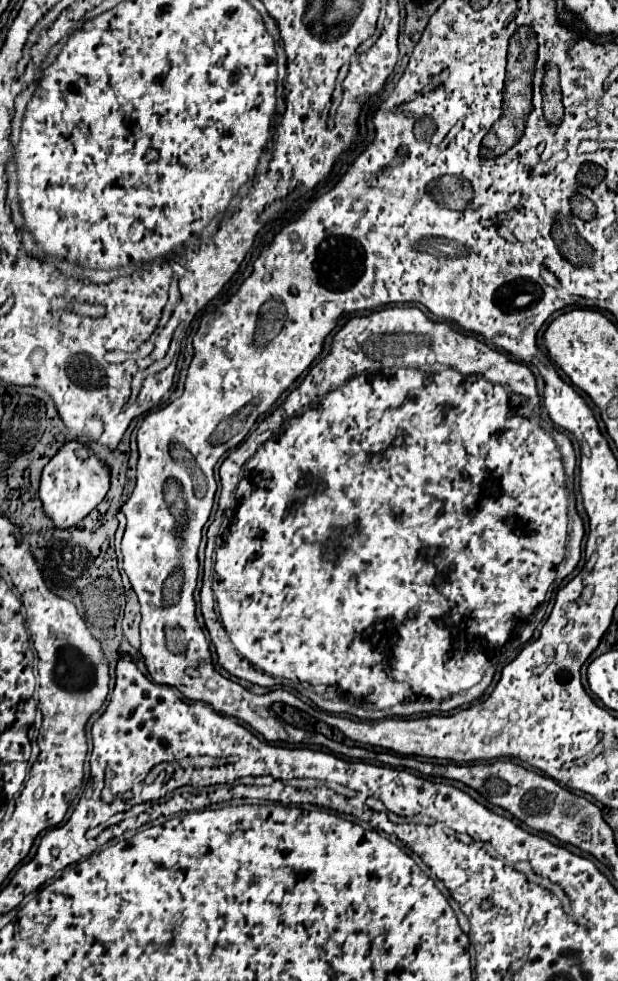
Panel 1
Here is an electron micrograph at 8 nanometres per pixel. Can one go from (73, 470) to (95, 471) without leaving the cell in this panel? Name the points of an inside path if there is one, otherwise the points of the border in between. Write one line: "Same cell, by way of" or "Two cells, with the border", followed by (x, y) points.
Same cell, by way of (86, 468)

